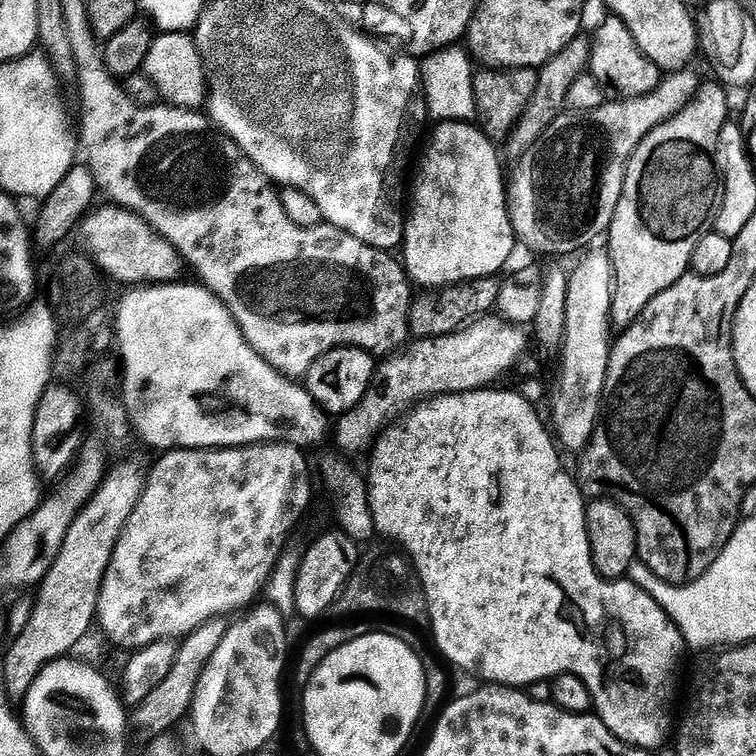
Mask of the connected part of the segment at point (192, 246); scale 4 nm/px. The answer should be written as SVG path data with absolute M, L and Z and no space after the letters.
M120 86L111 94L102 90L93 90L89 94L80 92L78 98L80 99L78 144L82 149L86 165L94 174L97 189L103 195L105 192L111 203L136 212L157 234L177 250L185 265L196 271L195 279L212 291L229 308L230 314L236 319L246 342L274 371L289 378L303 378L307 376L310 366L318 358L322 358L322 354L335 348L361 348L363 352L388 354L409 339L408 311L414 297L414 285L408 279L403 263L397 257L395 260L392 252L383 252L381 248L370 246L366 242L354 238L354 234L346 234L333 224L319 222L320 224L314 225L313 228L303 228L302 225L295 224L288 217L288 212L284 209L279 194L276 193L279 192L277 185L273 184L266 174L262 174L260 167L235 142L217 135L211 119L203 111L191 108L173 108L171 104L163 102L157 102L150 108L143 108L130 102L130 98Z

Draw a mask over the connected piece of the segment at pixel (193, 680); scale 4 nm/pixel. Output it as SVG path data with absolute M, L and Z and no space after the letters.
M217 618L198 626L183 640L179 641L174 658L174 666L170 666L170 674L159 684L154 691L137 708L130 712L130 732L140 746L147 746L159 736L171 733L172 727L180 719L187 717L192 711L194 694L198 688L198 678L202 676L202 670L207 666L210 658L214 656L214 650L218 648L218 642L228 633L229 621L224 618Z

